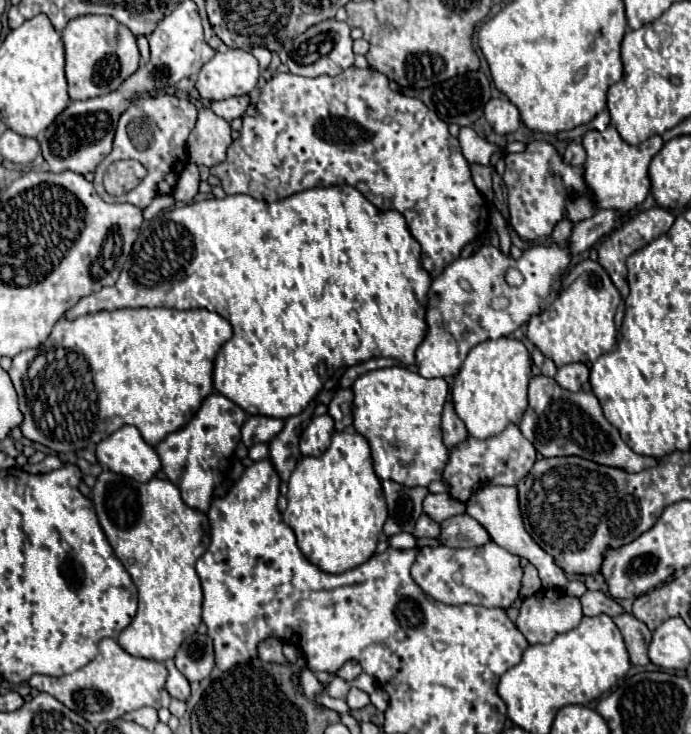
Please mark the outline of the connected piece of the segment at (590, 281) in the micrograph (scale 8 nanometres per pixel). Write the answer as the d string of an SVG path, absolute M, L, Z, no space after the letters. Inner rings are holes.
M587 259L577 263L575 281L559 291L557 299L553 301L551 309L535 315L527 323L527 339L557 367L567 363L593 363L599 355L611 351L617 343L617 329L615 329L615 313L621 303L621 293L613 285L607 271Z

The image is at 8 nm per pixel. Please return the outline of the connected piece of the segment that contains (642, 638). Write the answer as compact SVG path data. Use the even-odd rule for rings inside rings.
M625 613L615 617L615 625L621 629L631 663L633 665L647 665L649 657L647 657L647 649L649 649L649 639L651 639L651 631L645 627L645 623L641 623L635 615Z

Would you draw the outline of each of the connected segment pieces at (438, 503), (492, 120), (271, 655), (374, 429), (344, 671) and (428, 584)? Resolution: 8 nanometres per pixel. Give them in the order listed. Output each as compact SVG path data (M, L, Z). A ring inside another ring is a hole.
M429 493L423 501L423 511L437 523L453 517L453 515L461 515L465 513L465 505L459 503L457 499L453 499L449 493Z
M489 99L489 103L485 105L485 119L499 135L513 133L521 125L517 107L507 99Z
M265 639L259 643L259 659L273 661L273 663L287 663L287 657L283 655L283 641L281 639Z
M387 367L357 377L353 393L353 427L369 441L377 477L397 481L405 487L427 487L431 481L439 481L449 459L449 451L441 439L441 411L449 393L445 379L425 379L409 369Z
M347 661L347 663L337 671L337 675L343 677L343 679L347 679L347 681L355 679L359 673L361 673L361 665L359 665L357 661Z
M489 541L487 545L473 549L454 549L446 545L420 548L411 567L411 575L415 583L435 601L447 605L469 603L509 609L519 597L523 569L519 565L519 557L505 551L495 541Z

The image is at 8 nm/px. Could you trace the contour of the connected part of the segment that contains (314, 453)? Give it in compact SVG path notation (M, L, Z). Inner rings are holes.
M329 415L313 417L301 435L301 453L311 457L321 457L325 447L329 447L331 443L333 431L335 431L335 423L333 419L329 419Z

